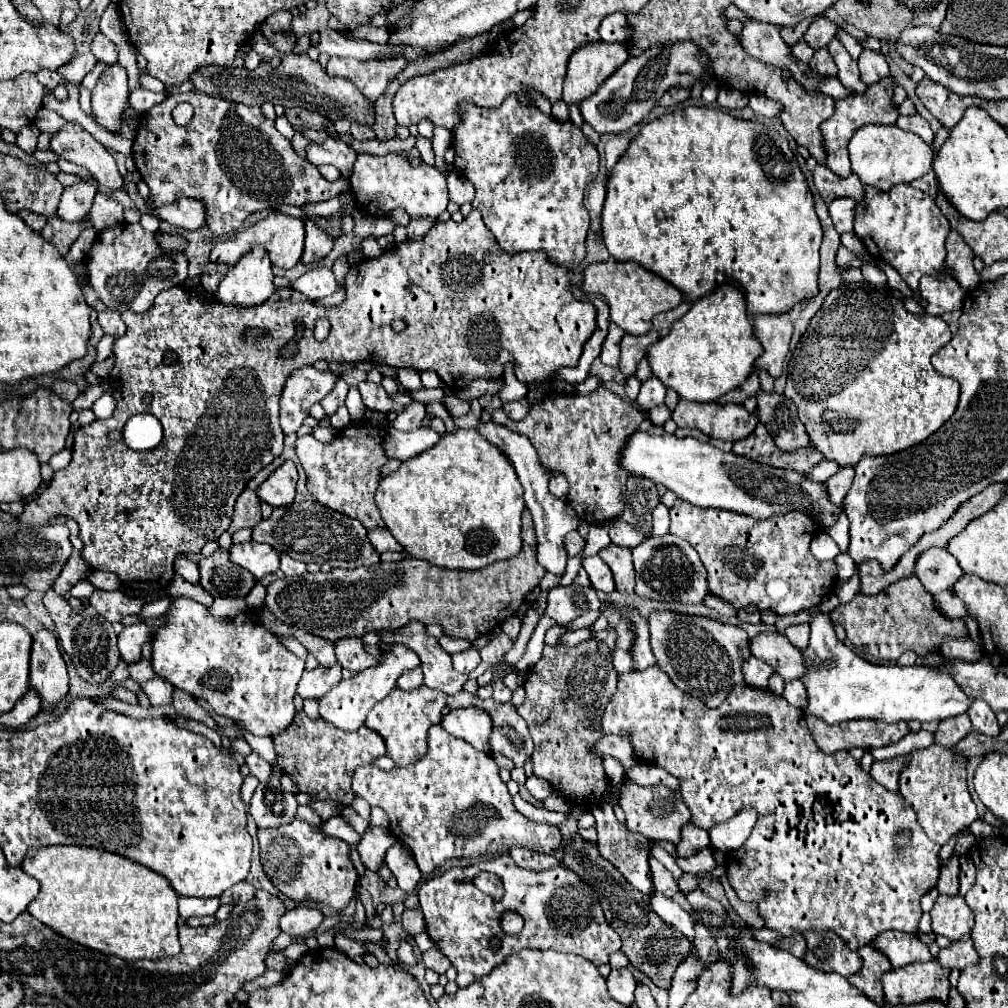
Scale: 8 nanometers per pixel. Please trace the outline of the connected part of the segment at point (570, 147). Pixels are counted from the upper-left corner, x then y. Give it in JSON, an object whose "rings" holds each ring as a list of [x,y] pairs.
{"rings":[[[511,94],[501,108],[491,110],[463,104],[461,114],[463,122],[453,132],[453,148],[457,152],[453,166],[477,188],[473,208],[483,214],[499,246],[509,254],[543,248],[555,264],[565,268],[579,266],[587,254],[585,238],[591,222],[583,206],[583,192],[599,172],[599,154],[595,146],[575,124],[545,116],[535,106],[523,106],[515,94]]]}

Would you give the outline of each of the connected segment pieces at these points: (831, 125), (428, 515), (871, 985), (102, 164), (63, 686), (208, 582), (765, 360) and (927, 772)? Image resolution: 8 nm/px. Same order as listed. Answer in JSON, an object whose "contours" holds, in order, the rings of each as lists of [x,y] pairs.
{"contours":[[[[889,76],[889,78],[883,78],[881,82],[871,84],[865,94],[855,94],[855,96],[835,102],[835,114],[819,126],[819,130],[823,134],[823,142],[825,142],[823,144],[825,152],[829,154],[829,156],[825,156],[825,166],[831,168],[835,174],[839,174],[843,178],[851,174],[847,144],[855,130],[859,130],[863,124],[893,124],[897,120],[897,110],[891,106],[893,88],[895,88],[895,80]]],[[[459,428],[443,436],[433,448],[405,460],[395,472],[379,482],[375,504],[381,510],[387,530],[397,538],[403,550],[441,568],[479,570],[493,562],[509,560],[521,550],[521,512],[525,508],[521,482],[499,448],[485,442],[477,430]]],[[[861,946],[857,952],[865,960],[865,964],[855,976],[849,976],[847,980],[855,988],[865,992],[869,1000],[873,1000],[879,1006],[883,1006],[885,998],[883,998],[883,990],[881,990],[881,976],[891,970],[891,962],[885,956],[881,956],[881,952],[877,952],[871,946]]],[[[67,122],[51,136],[51,150],[69,162],[85,166],[95,176],[95,184],[111,190],[119,190],[125,184],[109,150],[75,122]]],[[[39,630],[33,636],[29,684],[41,696],[41,710],[53,712],[69,692],[69,676],[65,660],[53,632]]],[[[217,550],[213,556],[203,558],[201,566],[201,586],[213,598],[245,598],[249,590],[257,584],[257,580],[243,570],[241,566],[233,566],[229,554]]],[[[789,314],[781,316],[755,316],[753,318],[753,334],[763,346],[761,358],[753,364],[753,370],[765,370],[771,378],[779,378],[783,360],[789,352],[789,340],[793,334],[793,324]]],[[[937,744],[929,748],[913,750],[910,762],[903,768],[899,778],[899,794],[917,812],[917,820],[925,834],[939,846],[943,846],[951,836],[955,836],[965,826],[977,820],[975,804],[967,790],[967,760],[951,754]]]]}

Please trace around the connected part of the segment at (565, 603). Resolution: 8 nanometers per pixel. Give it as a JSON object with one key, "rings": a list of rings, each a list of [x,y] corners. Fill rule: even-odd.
{"rings":[[[569,584],[569,586],[553,586],[549,590],[545,612],[553,616],[557,622],[567,624],[579,616],[579,610],[583,614],[587,610],[599,610],[599,608],[601,602],[591,586]]]}

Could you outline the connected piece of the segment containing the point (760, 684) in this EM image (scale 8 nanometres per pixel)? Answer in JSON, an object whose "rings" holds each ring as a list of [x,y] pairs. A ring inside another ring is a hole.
{"rings":[[[753,656],[743,664],[743,672],[745,672],[745,684],[753,688],[765,688],[765,690],[769,688],[769,678],[777,674],[767,662],[761,662]]]}

